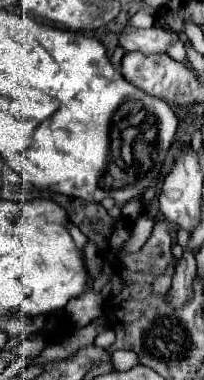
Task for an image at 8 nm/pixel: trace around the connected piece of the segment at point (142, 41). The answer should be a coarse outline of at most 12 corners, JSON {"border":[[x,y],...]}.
{"border":[[125,26],[119,44],[131,52],[165,52],[177,38],[161,28]]}

